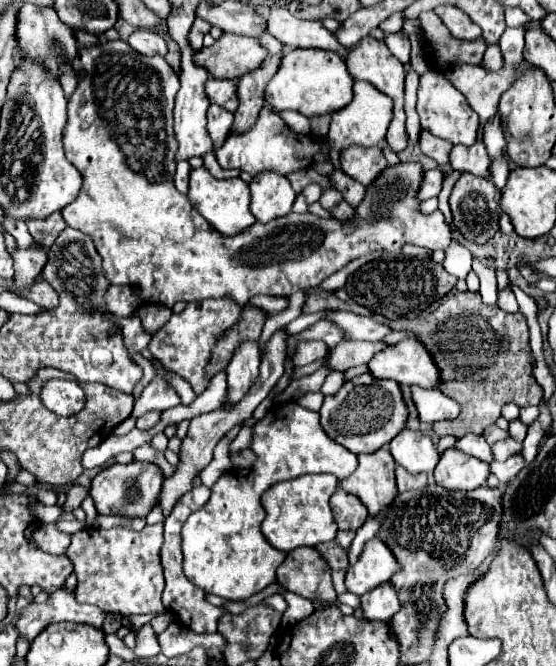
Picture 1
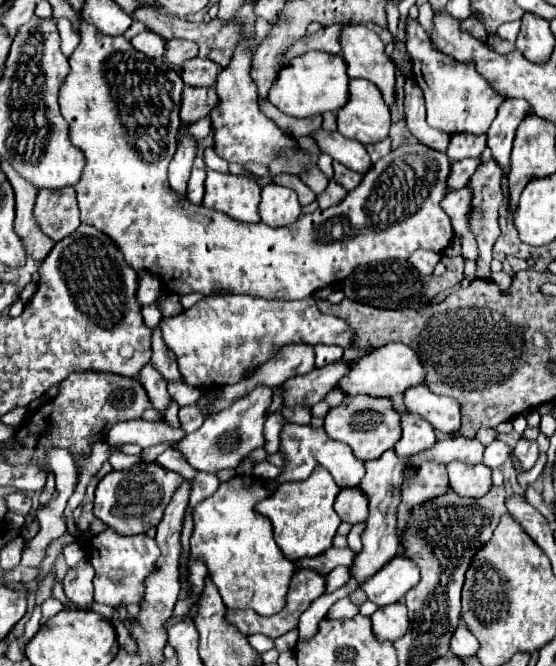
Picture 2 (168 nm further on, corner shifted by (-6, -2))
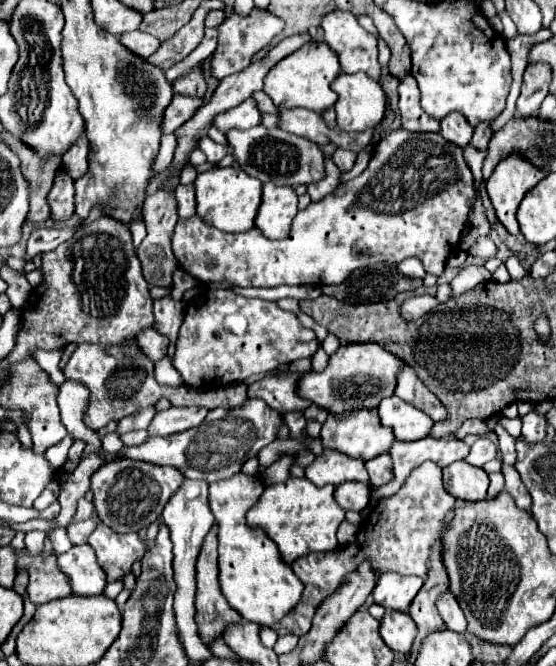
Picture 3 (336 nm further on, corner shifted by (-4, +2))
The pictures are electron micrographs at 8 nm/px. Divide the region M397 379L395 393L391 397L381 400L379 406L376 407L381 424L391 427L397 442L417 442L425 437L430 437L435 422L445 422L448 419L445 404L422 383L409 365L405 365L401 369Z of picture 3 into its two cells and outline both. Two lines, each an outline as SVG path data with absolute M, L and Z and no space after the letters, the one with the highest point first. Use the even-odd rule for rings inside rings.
M405 365L401 369L397 379L397 387L394 393L397 397L421 409L435 422L445 422L448 419L445 404L422 383L414 369L409 365Z
M393 394L376 407L381 424L391 427L397 442L417 442L430 433L435 421L421 409Z

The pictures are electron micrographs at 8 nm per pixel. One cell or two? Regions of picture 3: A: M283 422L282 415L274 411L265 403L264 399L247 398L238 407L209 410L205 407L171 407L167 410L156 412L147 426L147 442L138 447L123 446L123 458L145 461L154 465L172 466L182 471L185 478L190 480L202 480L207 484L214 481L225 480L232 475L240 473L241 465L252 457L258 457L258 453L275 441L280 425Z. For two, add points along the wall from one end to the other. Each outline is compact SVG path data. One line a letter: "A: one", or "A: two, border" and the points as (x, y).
A: two, border (209, 410), (204, 416), (203, 421), (197, 426), (166, 436), (151, 436), (148, 438)

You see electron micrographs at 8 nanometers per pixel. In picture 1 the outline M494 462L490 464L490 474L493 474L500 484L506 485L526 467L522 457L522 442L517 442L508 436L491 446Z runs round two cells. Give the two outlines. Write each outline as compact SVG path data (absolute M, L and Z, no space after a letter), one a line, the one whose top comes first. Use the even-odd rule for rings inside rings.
M508 436L502 441L494 443L491 446L494 462L505 462L514 454L522 454L522 442L517 442L512 437Z
M514 454L505 462L492 462L490 464L490 474L493 474L503 486L512 481L524 467L526 467L526 463L522 454Z

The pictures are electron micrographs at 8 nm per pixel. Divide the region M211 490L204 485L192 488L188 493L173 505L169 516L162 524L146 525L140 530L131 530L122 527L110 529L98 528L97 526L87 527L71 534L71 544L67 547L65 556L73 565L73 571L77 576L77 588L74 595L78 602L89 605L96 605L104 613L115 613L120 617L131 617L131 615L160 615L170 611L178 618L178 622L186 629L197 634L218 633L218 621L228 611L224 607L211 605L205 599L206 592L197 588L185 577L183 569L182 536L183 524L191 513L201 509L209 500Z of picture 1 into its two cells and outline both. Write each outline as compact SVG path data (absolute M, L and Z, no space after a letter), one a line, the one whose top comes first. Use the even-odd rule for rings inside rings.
M204 485L192 488L188 493L184 493L182 497L173 505L173 509L169 512L169 516L164 519L164 543L160 549L160 562L164 572L165 589L162 593L162 601L166 611L170 611L178 618L178 622L186 629L197 634L213 634L218 633L218 621L228 611L224 607L216 607L211 605L205 599L206 592L203 589L197 588L185 577L183 569L183 554L182 554L182 536L181 531L183 524L189 518L191 513L201 509L209 500L211 490Z
M164 524L146 525L140 530L131 530L122 527L110 529L87 527L70 536L71 544L67 547L65 556L73 565L77 576L77 588L74 595L78 602L96 605L104 613L115 613L120 617L131 615L160 615L166 609L162 601L165 589L164 572L160 562L160 549L164 543Z

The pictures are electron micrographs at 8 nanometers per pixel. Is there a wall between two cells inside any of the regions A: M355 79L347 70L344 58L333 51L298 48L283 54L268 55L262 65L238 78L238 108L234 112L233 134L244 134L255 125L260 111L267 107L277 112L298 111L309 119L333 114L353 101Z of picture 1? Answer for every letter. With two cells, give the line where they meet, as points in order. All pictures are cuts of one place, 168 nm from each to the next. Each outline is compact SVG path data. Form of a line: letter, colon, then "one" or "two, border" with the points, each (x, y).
A: two, border (283, 54), (279, 59), (276, 72), (264, 88), (266, 104)

